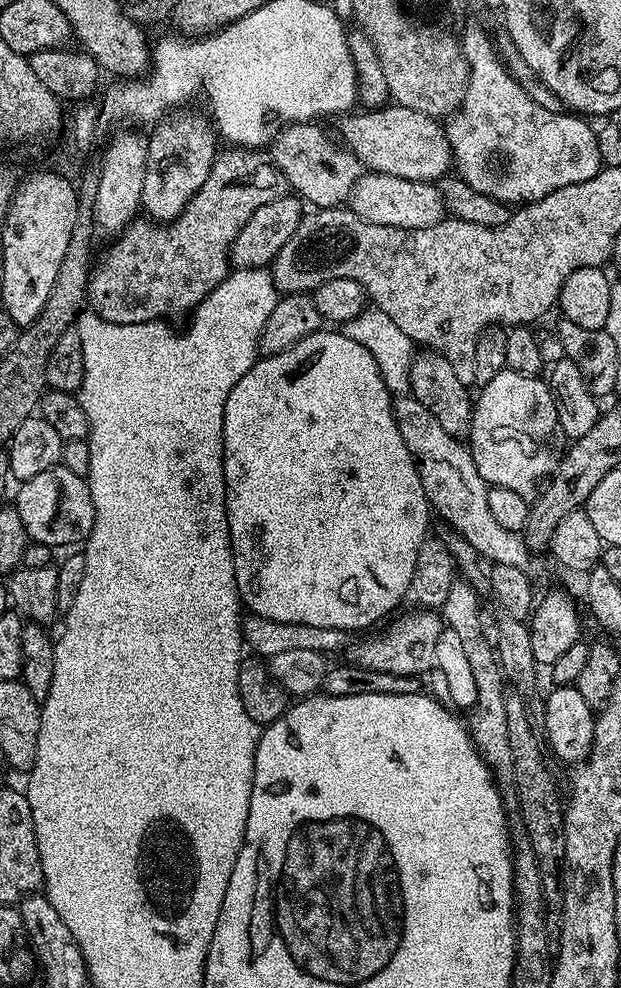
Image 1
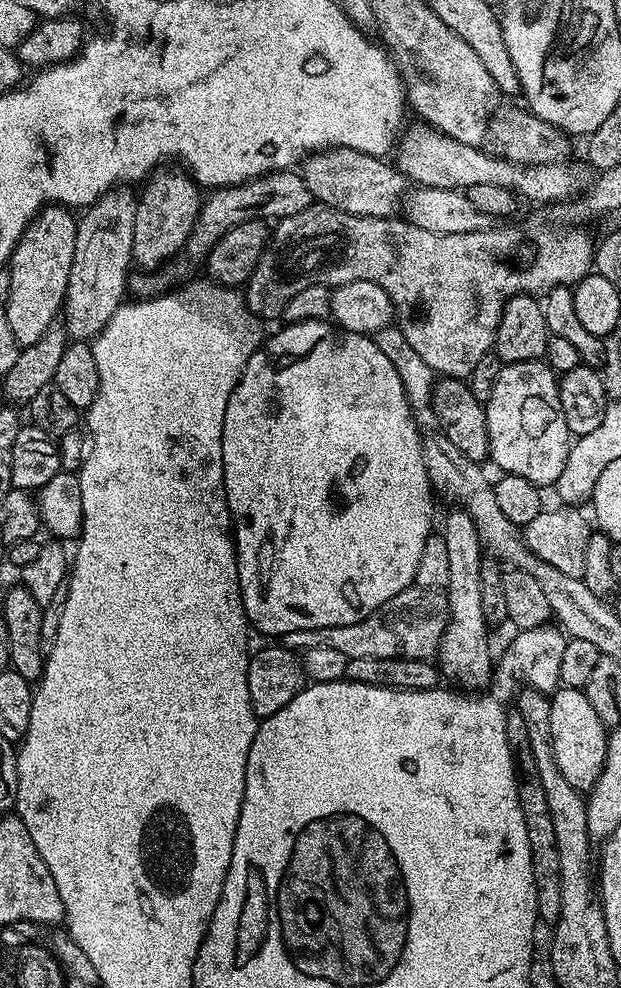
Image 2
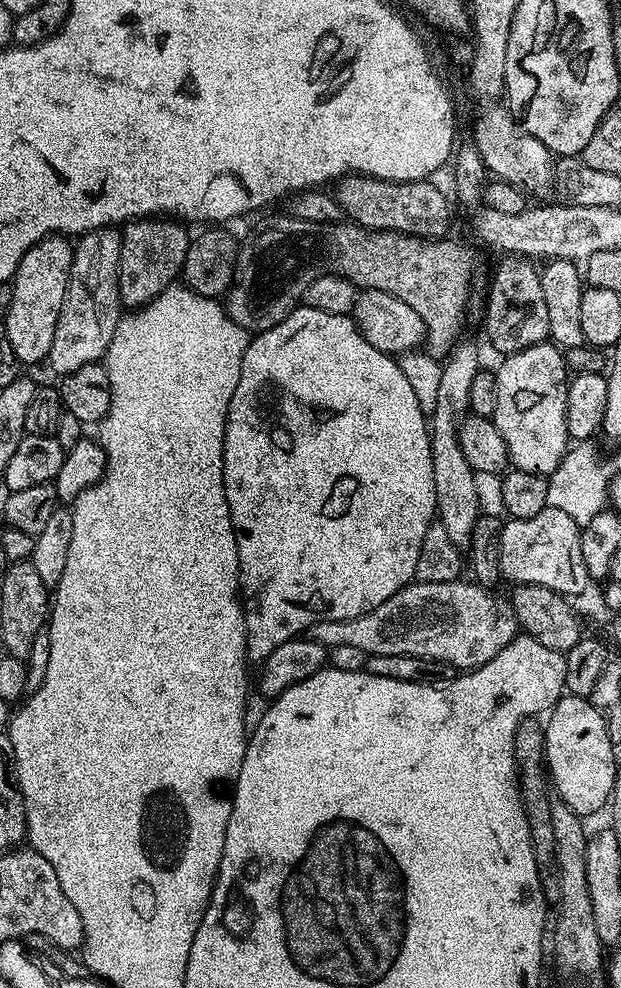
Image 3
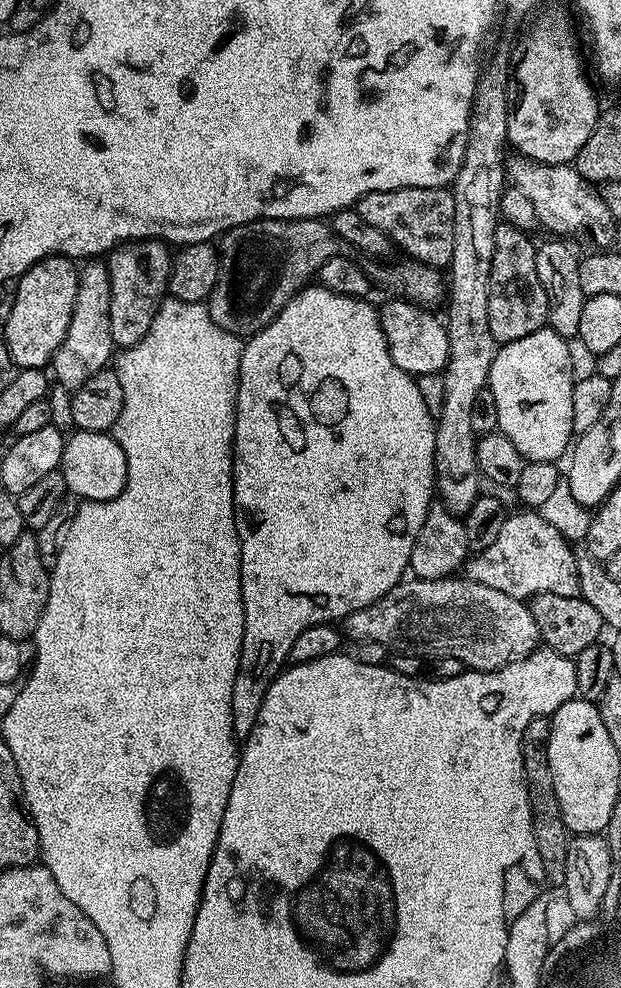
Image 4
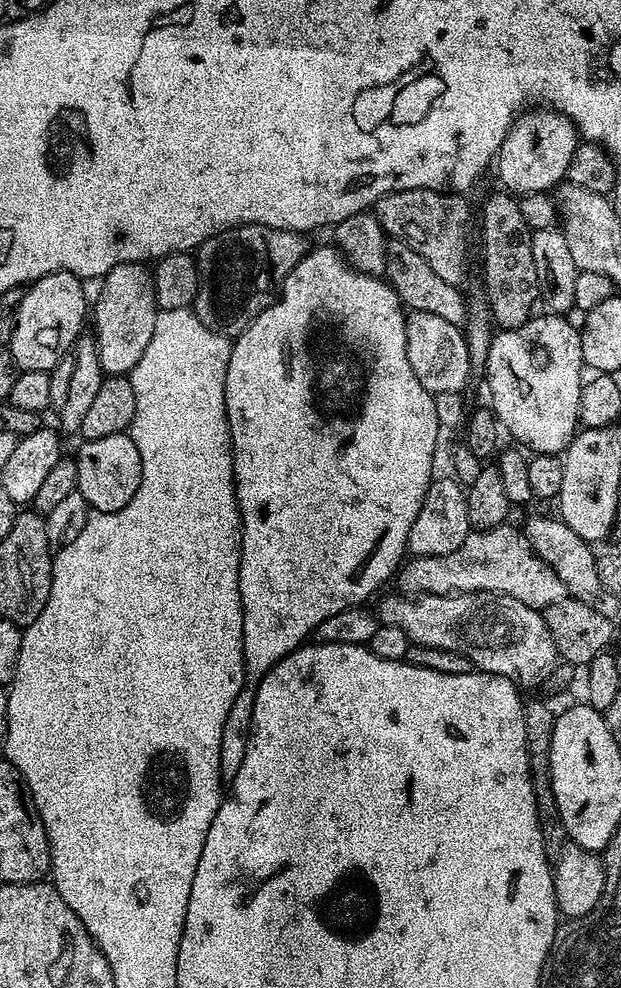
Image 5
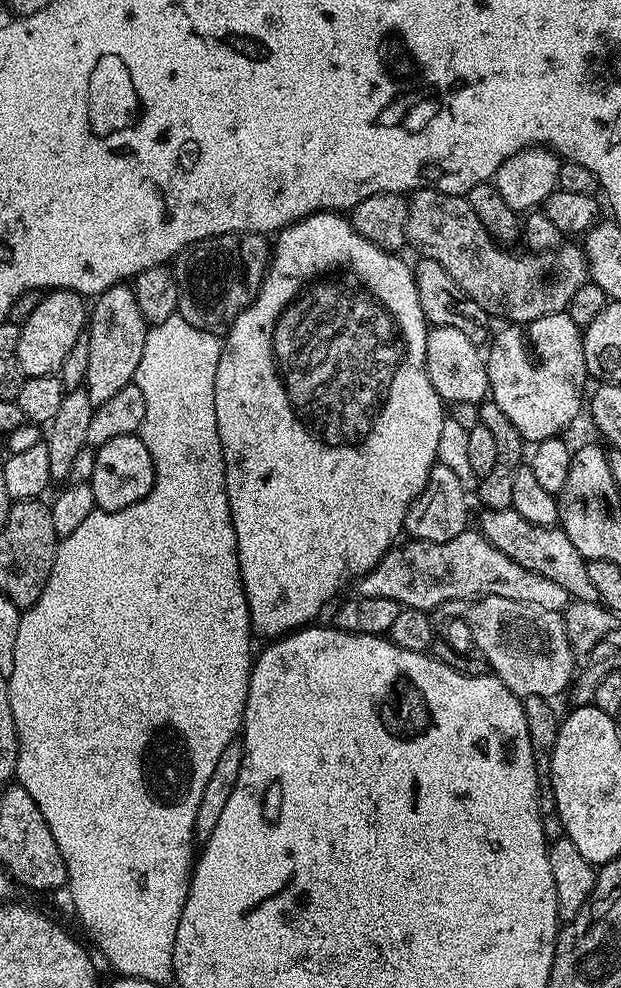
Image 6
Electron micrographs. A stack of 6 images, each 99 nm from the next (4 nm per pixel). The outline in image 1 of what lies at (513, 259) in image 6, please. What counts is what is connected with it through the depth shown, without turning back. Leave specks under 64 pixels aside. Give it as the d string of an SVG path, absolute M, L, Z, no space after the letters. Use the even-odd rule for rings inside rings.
M292 122L287 126L281 127L280 131L276 133L275 140L273 140L270 145L270 159L273 164L276 164L278 166L278 170L282 170L282 174L286 178L289 189L291 189L291 191L295 193L295 195L303 198L309 205L315 206L316 208L334 208L343 205L345 201L347 201L349 197L351 197L354 186L361 178L362 165L360 163L360 159L358 159L358 157L353 154L352 149L341 146L335 139L333 139L331 135L329 135L330 137L328 137L327 134L324 133L318 125L319 123L316 122Z

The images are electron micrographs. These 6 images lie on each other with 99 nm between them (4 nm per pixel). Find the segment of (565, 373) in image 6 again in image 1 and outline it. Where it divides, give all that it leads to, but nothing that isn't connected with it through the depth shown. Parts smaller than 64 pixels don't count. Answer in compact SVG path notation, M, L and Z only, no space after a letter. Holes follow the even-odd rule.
M505 370L494 374L494 378L490 378L490 382L486 382L479 391L480 396L478 392L472 410L470 437L472 457L474 466L478 466L478 474L482 474L484 481L493 488L506 486L506 490L522 494L522 498L526 498L529 502L535 501L538 485L545 478L551 477L566 451L566 437L558 422L558 410L554 406L554 398L547 383L535 376Z

